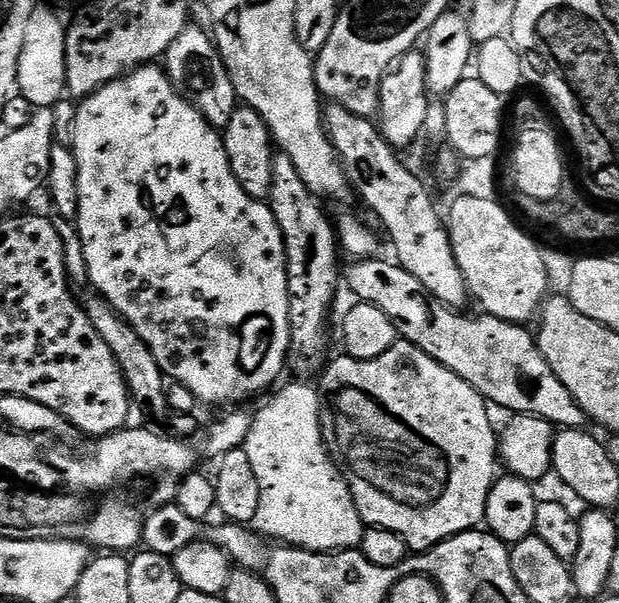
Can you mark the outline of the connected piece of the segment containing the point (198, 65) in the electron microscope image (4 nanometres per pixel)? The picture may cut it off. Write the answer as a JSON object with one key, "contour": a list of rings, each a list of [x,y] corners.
{"contour":[[[196,22],[186,24],[179,38],[175,38],[165,52],[163,67],[178,92],[191,106],[195,106],[195,110],[199,110],[199,114],[203,114],[203,118],[207,118],[210,126],[224,130],[227,122],[231,122],[231,114],[235,114],[239,106],[237,91],[212,35],[202,25],[201,28]]]}

